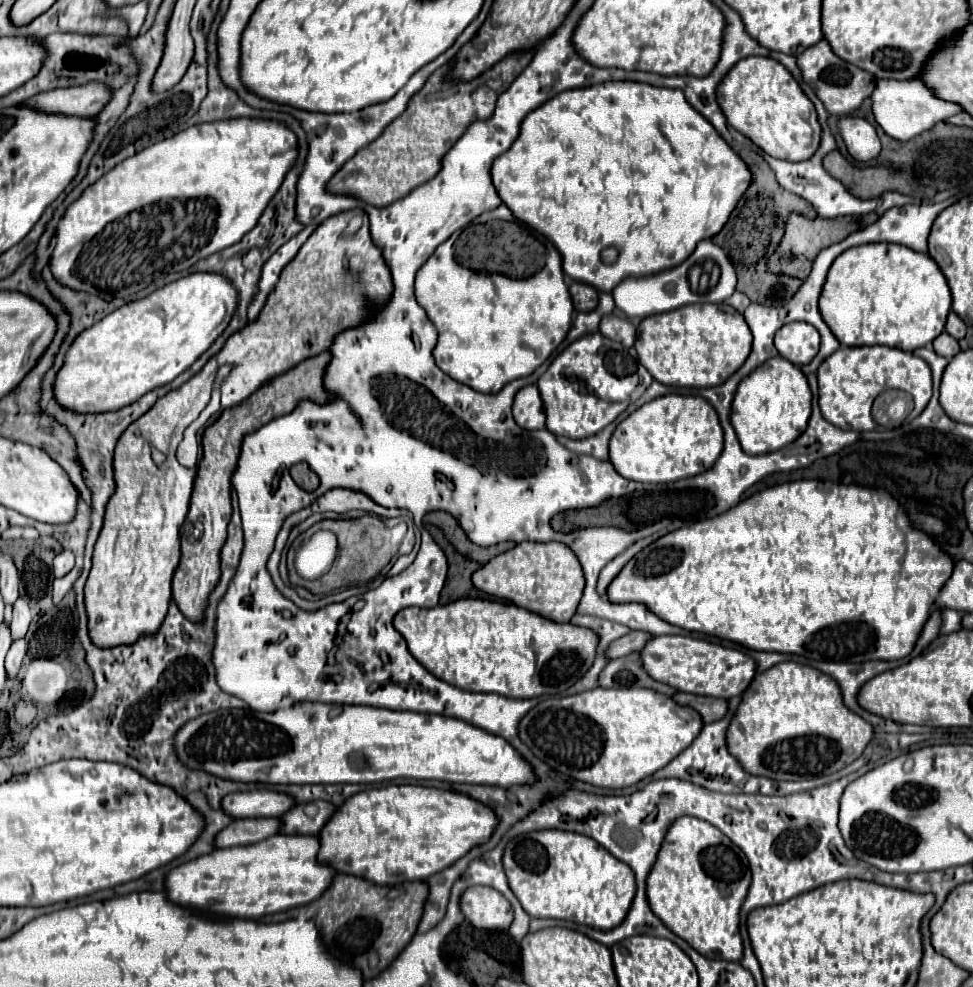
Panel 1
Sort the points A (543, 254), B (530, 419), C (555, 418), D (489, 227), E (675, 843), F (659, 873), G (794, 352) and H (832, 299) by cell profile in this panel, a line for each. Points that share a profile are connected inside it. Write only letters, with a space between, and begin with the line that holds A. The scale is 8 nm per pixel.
A D
B
C
E F
G
H

